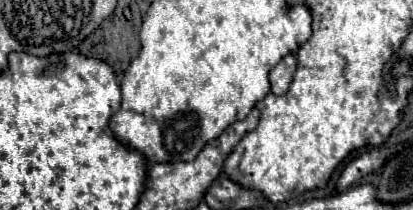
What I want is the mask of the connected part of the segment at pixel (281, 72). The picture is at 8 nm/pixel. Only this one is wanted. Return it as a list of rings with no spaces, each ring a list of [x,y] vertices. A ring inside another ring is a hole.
[[[287,54],[271,72],[269,72],[269,82],[271,82],[271,92],[273,94],[285,94],[289,90],[289,84],[295,76],[297,70],[297,58],[295,54]]]

